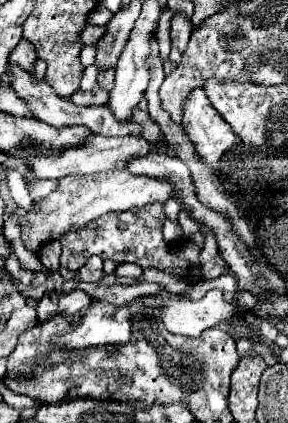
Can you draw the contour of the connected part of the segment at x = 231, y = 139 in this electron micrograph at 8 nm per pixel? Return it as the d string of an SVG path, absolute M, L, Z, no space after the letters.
M195 89L185 103L183 129L195 143L197 155L209 165L219 163L225 153L241 143L201 89Z

